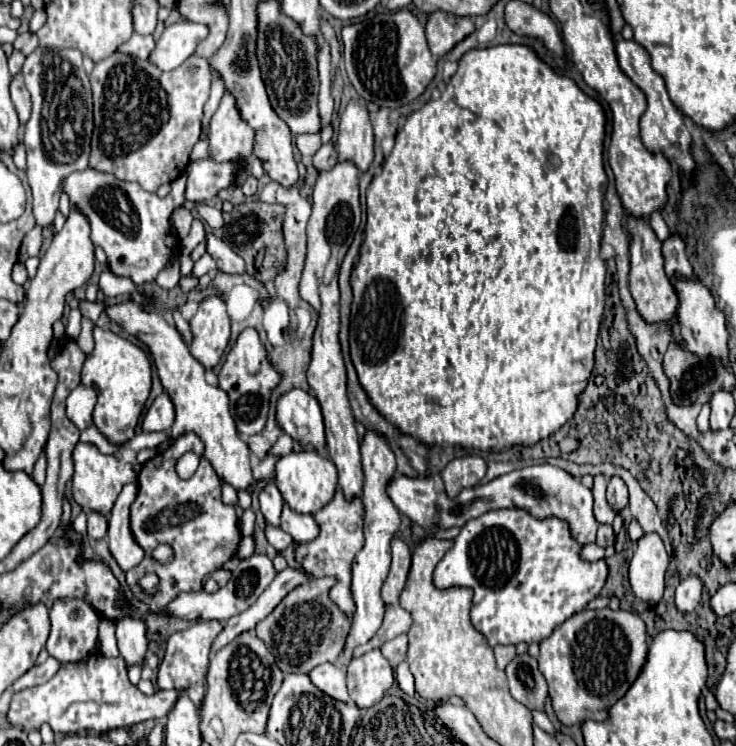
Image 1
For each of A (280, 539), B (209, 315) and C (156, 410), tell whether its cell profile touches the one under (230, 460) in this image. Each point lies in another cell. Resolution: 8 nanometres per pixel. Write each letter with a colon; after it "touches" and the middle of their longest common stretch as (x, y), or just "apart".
A: apart
B: touches (196, 358)
C: touches (174, 408)

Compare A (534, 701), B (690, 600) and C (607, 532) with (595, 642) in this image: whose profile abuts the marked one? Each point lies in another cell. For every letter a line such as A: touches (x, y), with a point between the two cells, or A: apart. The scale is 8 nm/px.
A: touches (542, 676)
B: apart
C: apart

